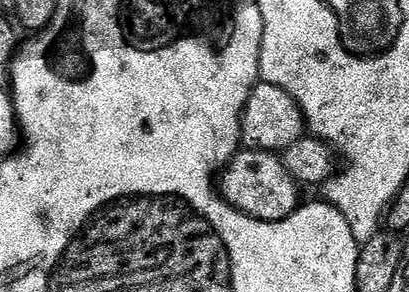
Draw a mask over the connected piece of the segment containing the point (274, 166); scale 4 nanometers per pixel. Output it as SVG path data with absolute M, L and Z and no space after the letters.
M247 147L236 153L234 159L227 164L227 168L221 174L221 192L230 205L234 205L245 215L258 221L281 221L293 215L301 205L300 186L289 175L289 171L283 165L282 156L277 153L267 153L264 149Z

